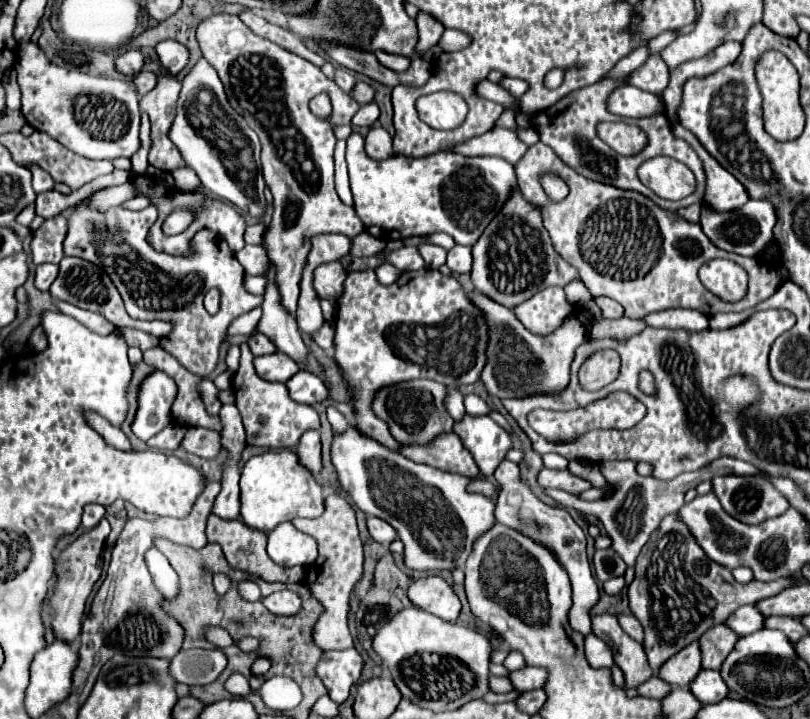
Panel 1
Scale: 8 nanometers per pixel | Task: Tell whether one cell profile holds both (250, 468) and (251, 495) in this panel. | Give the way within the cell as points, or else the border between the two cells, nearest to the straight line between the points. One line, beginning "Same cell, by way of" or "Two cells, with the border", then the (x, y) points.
Same cell, by way of (250, 482)

